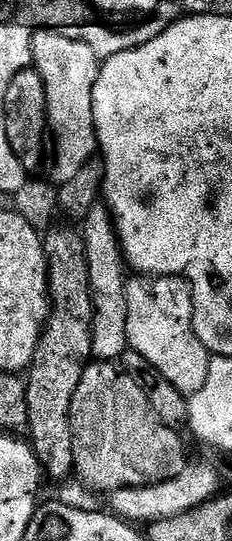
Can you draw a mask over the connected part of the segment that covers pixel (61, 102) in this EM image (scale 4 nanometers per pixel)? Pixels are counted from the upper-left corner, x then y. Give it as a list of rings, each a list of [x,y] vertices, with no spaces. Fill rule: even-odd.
[[[43,27],[30,38],[33,68],[44,81],[48,99],[49,136],[52,138],[54,177],[58,185],[68,183],[99,152],[96,123],[92,113],[92,91],[96,87],[100,62],[88,43],[80,43],[65,32]],[[54,149],[54,153],[53,153]]]

